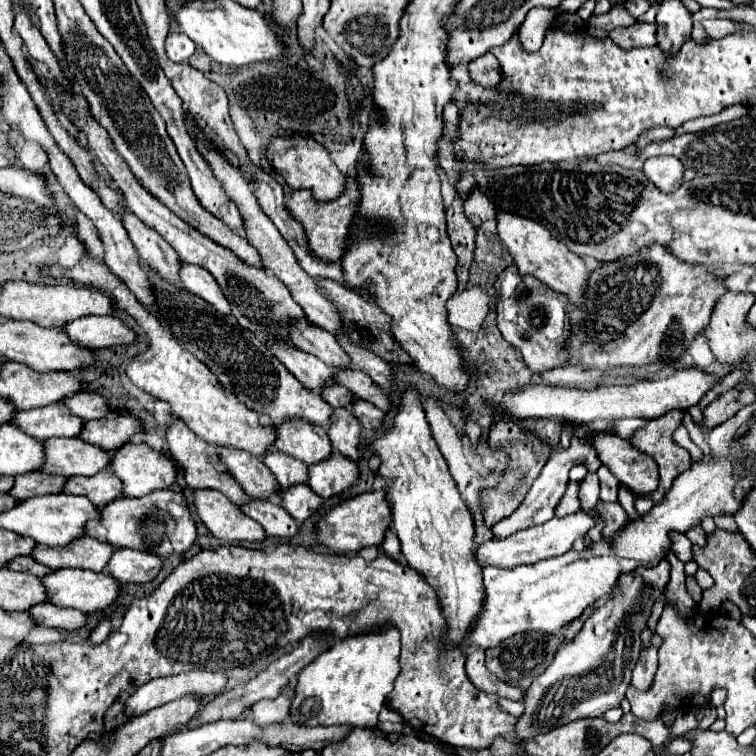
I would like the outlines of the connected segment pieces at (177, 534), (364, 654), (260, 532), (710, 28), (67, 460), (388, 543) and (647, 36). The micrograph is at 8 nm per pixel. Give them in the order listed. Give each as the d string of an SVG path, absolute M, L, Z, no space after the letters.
M172 489L154 491L154 493L138 497L138 499L120 497L120 499L112 501L110 505L102 507L102 519L88 521L86 531L90 537L108 541L114 547L150 551L160 557L184 553L196 539L196 523L190 515L188 503L180 493L176 493Z
M388 627L382 633L354 635L336 641L328 651L318 655L298 673L290 705L290 721L306 727L340 723L352 723L356 727L370 729L376 727L378 713L400 673L398 657L400 635L398 629L394 631L394 627Z
M214 489L194 491L194 503L200 519L216 539L250 541L250 543L266 539L262 525L244 515L220 491Z
M708 19L708 21L702 21L702 25L712 39L720 39L738 31L730 19Z
M54 437L44 441L44 453L46 463L42 467L44 473L52 475L96 475L98 471L106 469L110 463L110 453L102 451L100 447L94 447L82 439L66 439L66 437Z
M388 529L386 537L384 537L384 543L382 543L382 549L394 561L398 561L398 563L402 561L402 557L400 557L400 543L398 543L398 537L396 537L396 531L394 529Z
M634 23L626 29L614 29L614 31L610 31L610 39L614 43L618 43L622 49L658 45L656 23Z

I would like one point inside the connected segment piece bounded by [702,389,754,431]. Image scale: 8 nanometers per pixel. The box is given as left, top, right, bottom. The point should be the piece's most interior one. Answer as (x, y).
(721, 409)

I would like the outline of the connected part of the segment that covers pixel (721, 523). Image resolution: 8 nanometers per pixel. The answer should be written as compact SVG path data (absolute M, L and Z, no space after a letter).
M720 515L714 519L717 528L724 529L731 532L738 532L738 526L732 515Z

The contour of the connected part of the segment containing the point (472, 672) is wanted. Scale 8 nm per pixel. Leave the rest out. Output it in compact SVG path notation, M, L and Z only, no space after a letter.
M482 649L470 651L470 655L466 659L466 673L468 673L470 681L474 683L474 687L484 693L492 693L496 697L506 697L512 701L522 701L522 695L526 695L524 689L510 687L510 685L498 681L494 675L490 675L490 671L484 667L484 651Z

